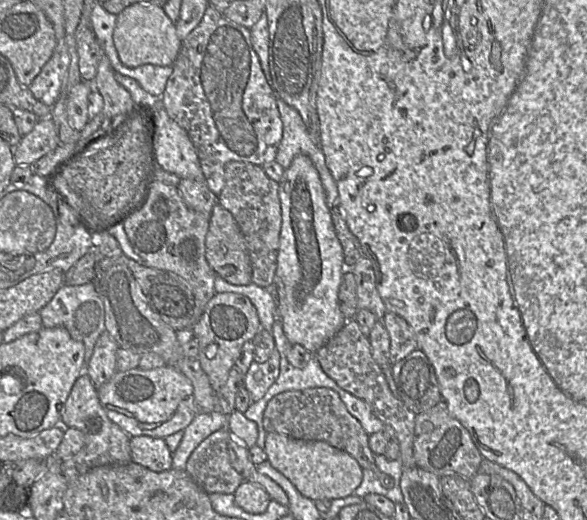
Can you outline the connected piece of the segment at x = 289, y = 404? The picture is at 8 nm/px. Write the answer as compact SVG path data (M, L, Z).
M315 387L275 395L264 410L263 427L268 433L279 433L306 441L325 441L350 454L363 469L380 472L375 465L375 454L368 444L369 435L348 412L339 395L330 388Z

